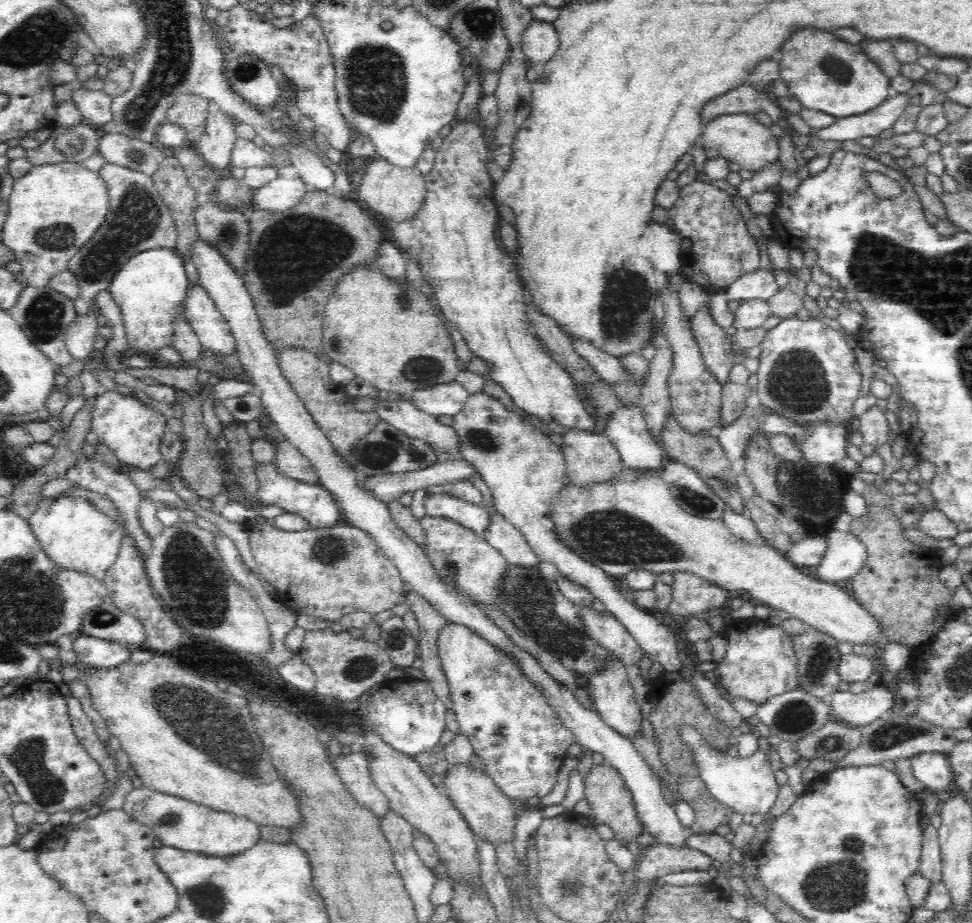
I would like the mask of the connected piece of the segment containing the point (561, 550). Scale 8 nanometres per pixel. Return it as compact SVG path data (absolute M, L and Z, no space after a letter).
M484 391L469 396L462 411L453 418L452 428L460 437L460 458L478 471L492 492L497 512L522 534L540 560L554 564L568 580L586 587L593 598L603 602L605 608L628 629L638 646L647 651L652 660L660 662L666 672L681 670L681 662L676 655L676 636L662 625L660 617L626 601L620 592L620 589L623 590L622 585L614 587L614 579L580 558L554 533L552 519L548 517L548 502L558 494L560 488L571 483L560 446L550 442L528 420L508 410L498 399Z

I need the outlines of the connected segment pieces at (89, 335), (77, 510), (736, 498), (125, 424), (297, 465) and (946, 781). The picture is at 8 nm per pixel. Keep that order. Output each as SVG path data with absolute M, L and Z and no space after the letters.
M90 309L88 314L77 316L65 334L65 345L72 361L84 360L91 355L94 337L97 335L98 312Z
M60 494L43 498L26 522L54 565L100 579L116 562L122 540L127 535L119 522L98 512L90 502Z
M670 414L665 428L662 430L660 445L667 460L680 461L686 466L694 469L702 480L719 496L726 504L730 504L732 510L740 514L744 511L742 499L736 489L737 475L732 471L732 464L729 462L723 448L720 446L716 433L688 433L674 415Z
M103 390L96 400L94 408L92 433L96 434L99 443L114 451L114 456L123 465L132 465L140 471L150 471L162 456L160 444L166 429L167 419L156 410L151 410L132 396L122 396L118 391Z
M268 422L268 424L270 426L263 428L263 432L268 440L278 446L276 456L278 471L286 477L295 478L311 485L316 484L321 486L320 479L316 475L314 468L310 465L310 462L304 456L300 455L296 447L292 447L285 440L285 436L278 431L278 428L272 422Z
M925 752L910 756L912 773L923 789L935 793L951 791L952 773L948 756L940 752Z

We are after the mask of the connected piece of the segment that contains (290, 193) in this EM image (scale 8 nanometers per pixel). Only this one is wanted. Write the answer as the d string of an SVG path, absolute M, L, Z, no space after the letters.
M277 176L267 186L262 186L253 192L251 208L270 213L281 213L294 208L306 192L304 182L300 177L285 179Z

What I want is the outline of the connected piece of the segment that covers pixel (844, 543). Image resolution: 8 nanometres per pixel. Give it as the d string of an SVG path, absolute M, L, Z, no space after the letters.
M832 529L826 538L829 547L817 566L816 578L833 585L840 580L850 581L866 564L866 546L849 531Z

